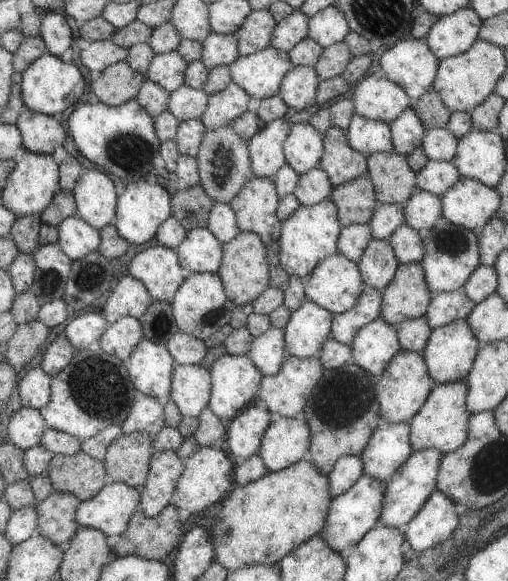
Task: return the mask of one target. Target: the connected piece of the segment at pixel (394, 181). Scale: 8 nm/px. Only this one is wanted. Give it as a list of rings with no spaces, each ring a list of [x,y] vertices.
[[[393,150],[366,156],[366,176],[372,183],[375,199],[381,204],[404,204],[415,190],[415,174],[406,162],[406,156]]]

